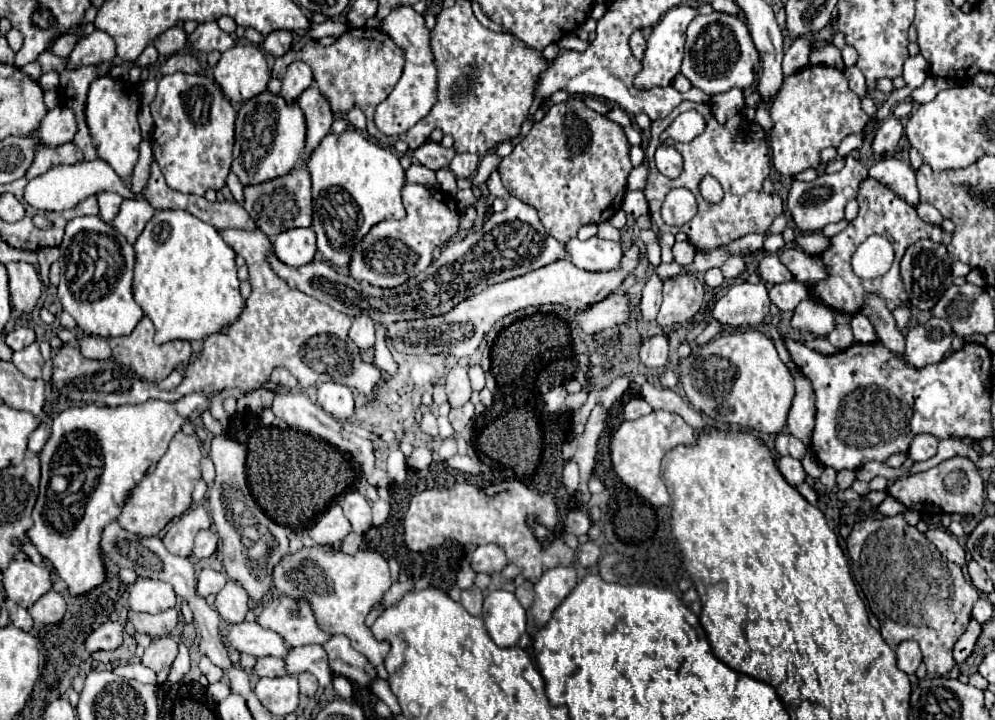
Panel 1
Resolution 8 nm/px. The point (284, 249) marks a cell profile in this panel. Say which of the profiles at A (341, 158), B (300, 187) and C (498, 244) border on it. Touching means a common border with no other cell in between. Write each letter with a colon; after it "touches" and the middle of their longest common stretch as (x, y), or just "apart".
A: touches (315, 239)
B: touches (291, 228)
C: touches (289, 264)

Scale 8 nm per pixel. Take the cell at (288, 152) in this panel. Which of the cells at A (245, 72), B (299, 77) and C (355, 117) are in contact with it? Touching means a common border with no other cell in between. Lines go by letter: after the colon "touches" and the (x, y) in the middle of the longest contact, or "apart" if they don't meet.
A: touches (253, 96)
B: touches (286, 101)
C: apart

